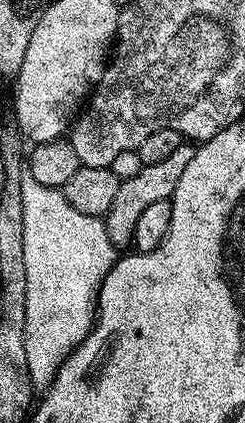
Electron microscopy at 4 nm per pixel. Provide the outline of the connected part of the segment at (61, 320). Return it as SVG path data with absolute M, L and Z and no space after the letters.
M22 177L20 198L24 200L24 270L28 276L24 298L24 354L28 358L31 389L49 389L58 379L64 363L87 340L96 324L99 293L116 259L116 250L107 240L105 223L97 216L72 210L57 188L40 186L36 178Z

